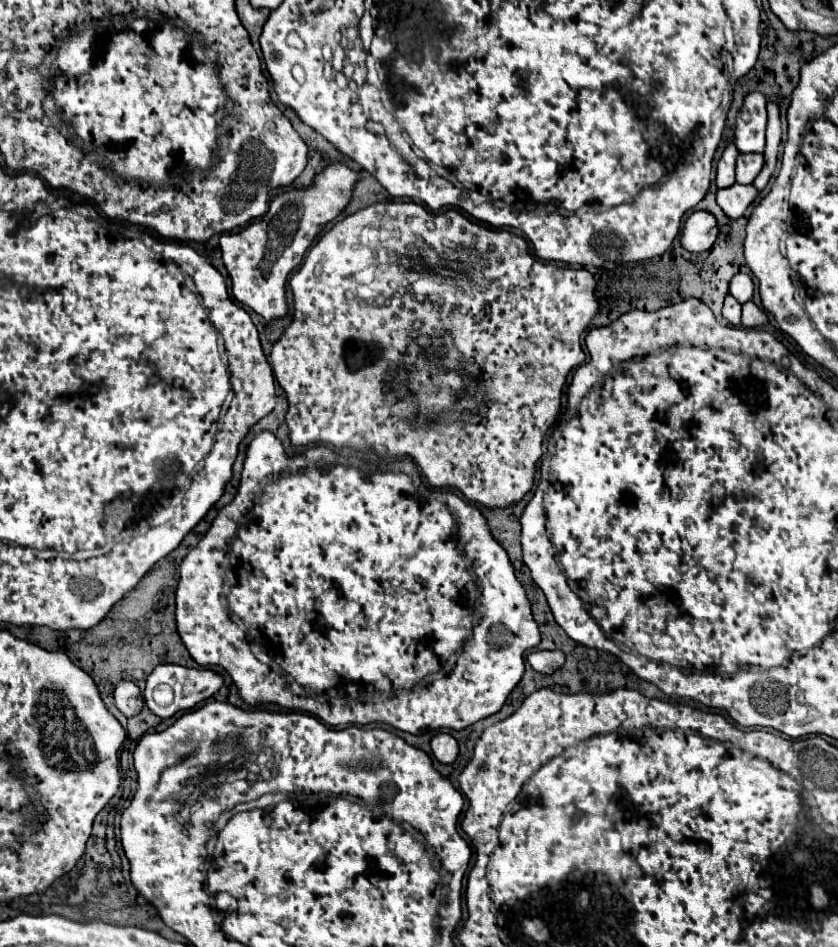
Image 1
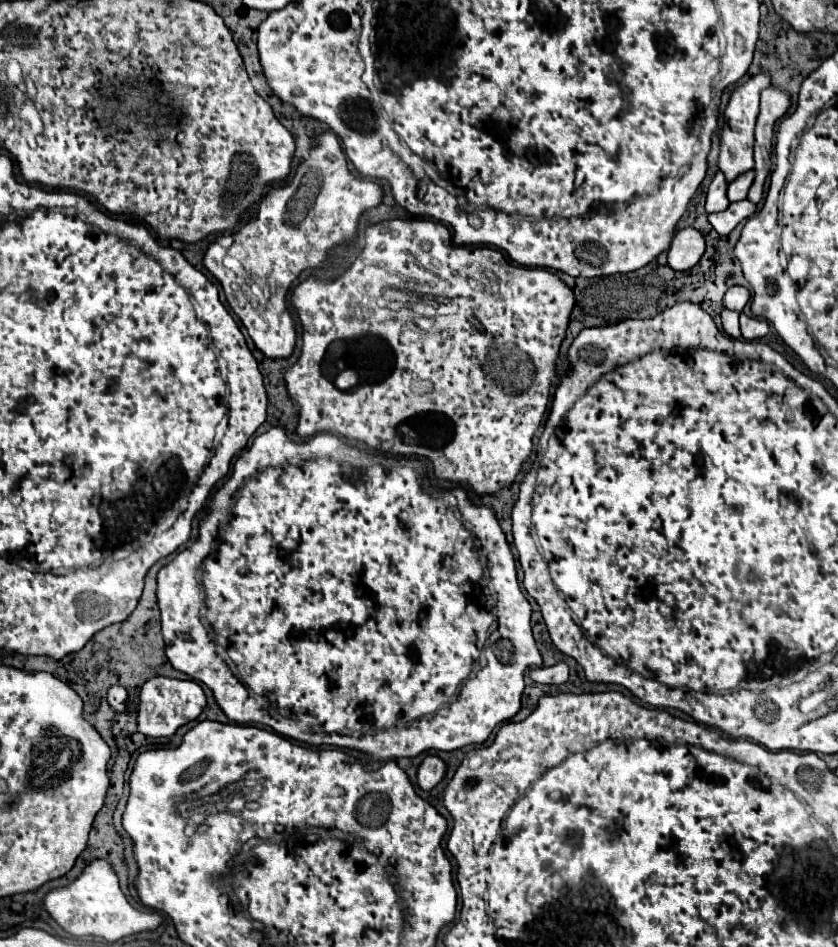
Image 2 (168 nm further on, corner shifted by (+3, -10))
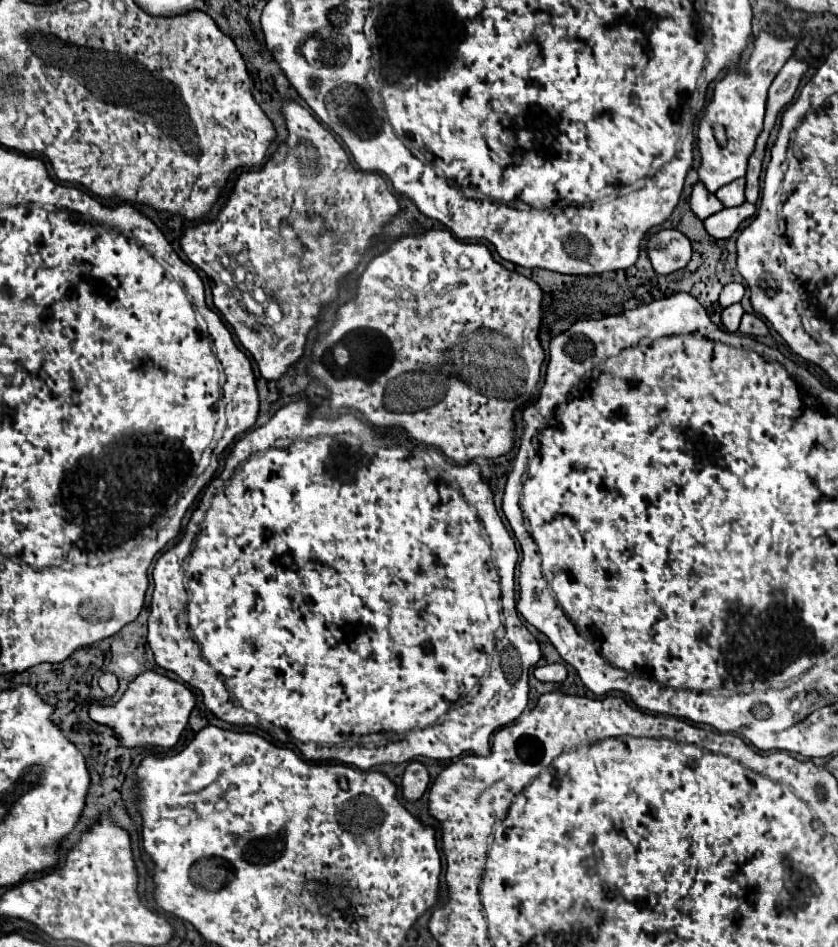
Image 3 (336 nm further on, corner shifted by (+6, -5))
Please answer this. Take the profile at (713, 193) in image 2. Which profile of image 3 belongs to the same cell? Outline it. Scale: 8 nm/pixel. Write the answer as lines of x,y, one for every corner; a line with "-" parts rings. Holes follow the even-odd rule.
697,183
693,187
693,193
691,193
691,211
695,213
695,217
699,221
705,221
707,217
719,213
721,209
723,209
721,201
713,193
709,193
701,183

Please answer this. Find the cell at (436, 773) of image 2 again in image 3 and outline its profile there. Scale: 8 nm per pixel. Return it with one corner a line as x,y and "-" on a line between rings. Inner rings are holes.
409,763
405,773
403,773
403,781
401,781
401,793
405,801
417,801
425,789
429,785
429,773
425,769
423,763

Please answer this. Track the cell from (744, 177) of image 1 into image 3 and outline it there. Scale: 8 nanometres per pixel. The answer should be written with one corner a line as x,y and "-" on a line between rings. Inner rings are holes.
735,179
729,185
723,185
715,197
723,203
723,207
737,207
741,203
745,203
745,179

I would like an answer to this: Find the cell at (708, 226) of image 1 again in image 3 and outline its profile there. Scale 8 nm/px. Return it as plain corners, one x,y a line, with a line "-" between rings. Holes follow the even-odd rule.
663,229
647,239
649,261
659,275
683,269
691,259
691,241
677,229

